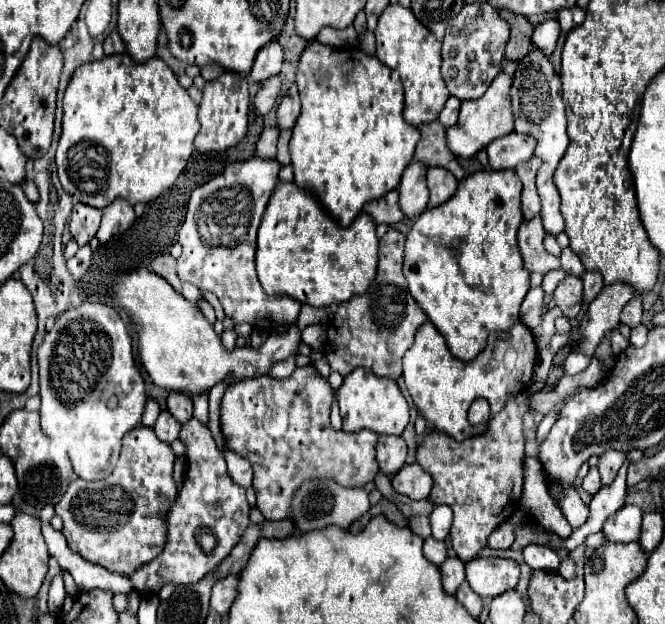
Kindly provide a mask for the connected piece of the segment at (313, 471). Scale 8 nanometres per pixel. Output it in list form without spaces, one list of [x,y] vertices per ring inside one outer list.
[[[312,365],[298,367],[286,379],[272,379],[268,375],[258,379],[244,379],[228,389],[228,399],[222,397],[220,407],[220,427],[230,451],[248,459],[254,469],[254,491],[256,491],[256,507],[268,521],[280,521],[288,517],[288,499],[292,499],[292,491],[304,483],[304,479],[336,479],[342,487],[362,487],[368,481],[374,481],[378,473],[376,463],[376,441],[378,435],[374,431],[362,429],[358,433],[342,433],[332,429],[330,425],[330,403],[332,403],[332,387],[318,375]]]

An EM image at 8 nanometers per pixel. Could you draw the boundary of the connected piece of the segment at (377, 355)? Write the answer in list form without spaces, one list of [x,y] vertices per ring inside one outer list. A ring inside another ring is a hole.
[[[388,229],[388,233],[380,239],[380,263],[376,279],[364,295],[356,295],[348,303],[342,303],[328,327],[326,357],[330,367],[340,375],[346,377],[356,367],[370,369],[378,377],[398,379],[402,375],[402,355],[414,343],[414,335],[420,325],[428,319],[412,295],[408,295],[410,291],[402,273],[402,263],[404,235],[396,229]]]

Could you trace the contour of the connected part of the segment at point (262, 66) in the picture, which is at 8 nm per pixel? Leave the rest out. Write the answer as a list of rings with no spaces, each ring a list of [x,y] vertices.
[[[270,43],[268,47],[260,49],[256,61],[254,61],[254,67],[252,67],[252,73],[250,73],[250,79],[254,83],[264,83],[266,79],[274,77],[280,73],[280,67],[282,67],[282,61],[284,61],[284,55],[282,55],[282,47],[280,43]]]

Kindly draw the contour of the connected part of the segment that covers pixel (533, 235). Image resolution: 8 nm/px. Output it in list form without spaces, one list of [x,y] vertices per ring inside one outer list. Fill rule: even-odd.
[[[536,215],[530,221],[524,221],[518,229],[518,247],[524,259],[524,265],[530,273],[538,271],[542,275],[546,275],[552,269],[560,269],[560,259],[550,255],[544,245],[544,227],[542,227],[542,217]]]

